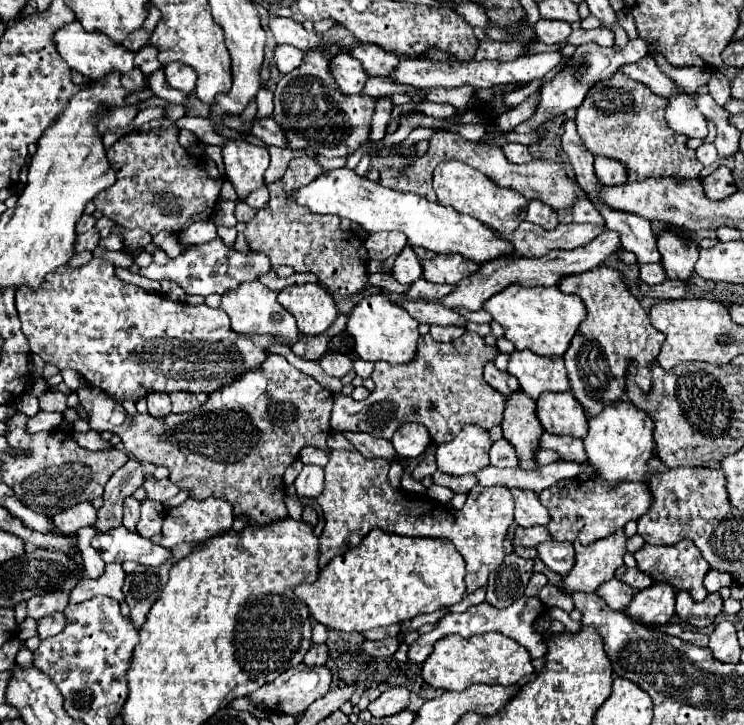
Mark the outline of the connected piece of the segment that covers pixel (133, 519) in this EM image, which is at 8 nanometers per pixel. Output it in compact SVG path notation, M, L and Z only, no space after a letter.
M135 498L125 500L125 516L123 516L123 526L131 532L137 532L137 520L139 520L139 502Z

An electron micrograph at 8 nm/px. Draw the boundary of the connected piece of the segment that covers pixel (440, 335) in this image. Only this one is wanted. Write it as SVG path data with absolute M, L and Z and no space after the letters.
M431 326L431 336L439 342L453 342L457 340L461 334L465 332L465 328L461 326Z

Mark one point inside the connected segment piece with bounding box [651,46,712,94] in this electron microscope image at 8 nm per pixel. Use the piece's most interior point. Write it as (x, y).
(690, 79)

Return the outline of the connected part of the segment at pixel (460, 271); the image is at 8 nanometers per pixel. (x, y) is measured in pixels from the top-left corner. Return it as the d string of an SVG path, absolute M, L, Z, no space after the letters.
M437 254L423 262L423 278L437 284L457 284L459 280L475 274L479 266L459 258L459 254Z

